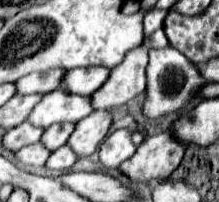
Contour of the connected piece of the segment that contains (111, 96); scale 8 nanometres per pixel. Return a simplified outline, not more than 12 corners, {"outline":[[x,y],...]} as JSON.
{"outline":[[163,28],[111,70],[91,104],[111,110],[145,92],[149,48],[165,48]]}

